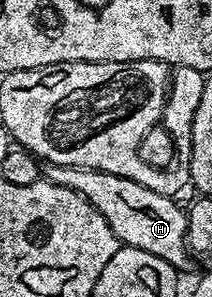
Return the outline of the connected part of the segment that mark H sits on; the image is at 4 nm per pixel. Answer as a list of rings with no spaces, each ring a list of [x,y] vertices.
[[[50,163],[44,168],[43,175],[50,183],[63,185],[82,195],[104,217],[107,225],[111,225],[115,237],[124,246],[143,249],[143,253],[151,253],[167,261],[178,272],[185,273],[188,269],[191,260],[187,239],[189,216],[170,196],[155,193],[155,189],[147,189],[127,177],[92,171],[86,167]]]

